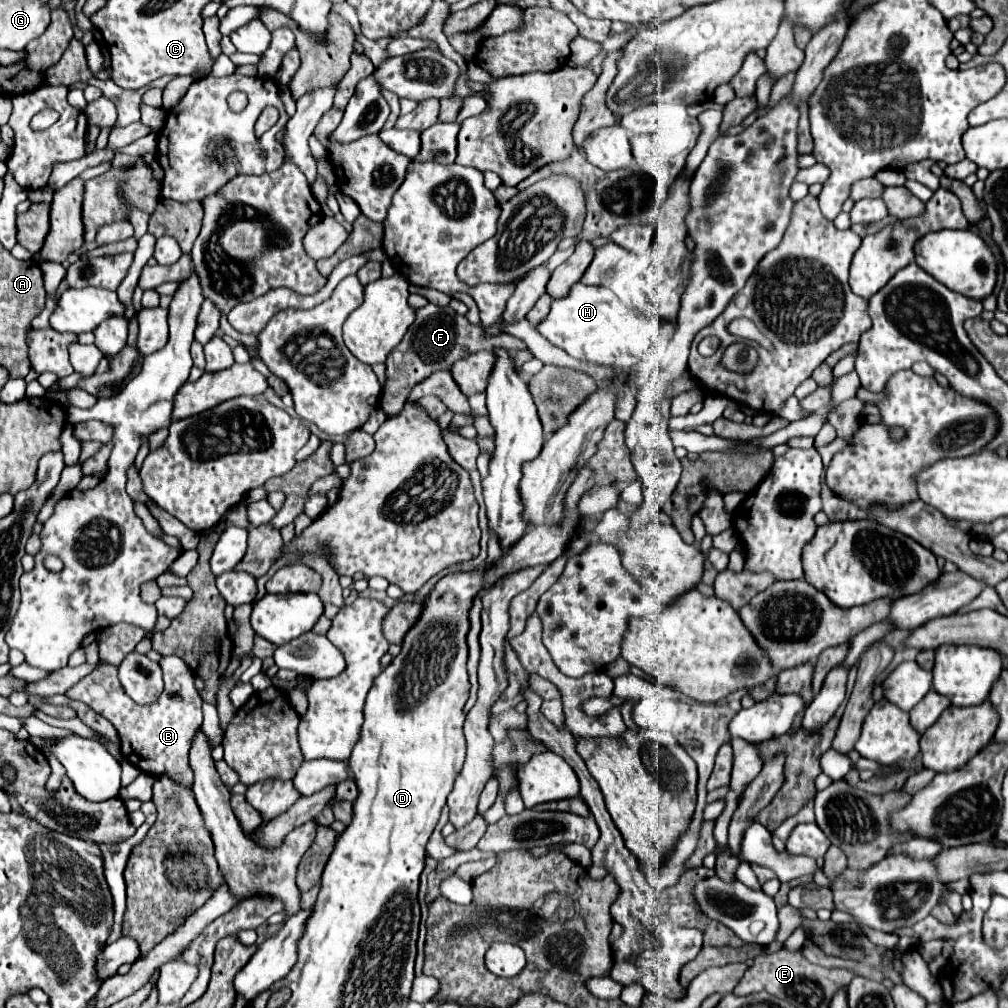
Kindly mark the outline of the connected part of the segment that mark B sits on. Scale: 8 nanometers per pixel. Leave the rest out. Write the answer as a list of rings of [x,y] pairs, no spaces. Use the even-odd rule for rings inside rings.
[[[173,655],[161,657],[159,667],[163,671],[165,689],[159,695],[159,699],[149,705],[137,705],[125,695],[117,678],[118,667],[113,667],[113,665],[97,667],[91,675],[87,675],[77,685],[73,685],[65,693],[65,697],[83,701],[95,713],[99,713],[107,721],[111,721],[119,733],[123,757],[129,763],[133,763],[139,771],[143,771],[151,777],[167,775],[175,783],[191,789],[193,769],[189,767],[189,749],[191,749],[191,741],[203,721],[203,713],[201,713],[203,701],[197,693],[193,671],[185,665],[185,661],[181,661],[179,657],[173,657]]]

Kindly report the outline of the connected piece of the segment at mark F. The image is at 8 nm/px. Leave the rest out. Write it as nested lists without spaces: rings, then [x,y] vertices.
[[[425,305],[421,309],[417,309],[417,319],[413,321],[413,325],[409,327],[409,331],[405,333],[403,341],[389,353],[385,367],[387,367],[387,381],[383,387],[383,395],[381,395],[381,409],[385,415],[397,415],[403,411],[407,397],[411,393],[411,389],[421,383],[425,377],[429,377],[433,371],[439,369],[451,369],[451,365],[467,355],[473,355],[477,351],[493,351],[493,349],[507,349],[511,353],[527,349],[527,345],[517,339],[511,337],[507,333],[499,333],[499,335],[485,335],[481,325],[471,325],[467,321],[467,317],[461,317],[457,313],[453,313],[453,309],[449,307],[437,307],[437,305]]]

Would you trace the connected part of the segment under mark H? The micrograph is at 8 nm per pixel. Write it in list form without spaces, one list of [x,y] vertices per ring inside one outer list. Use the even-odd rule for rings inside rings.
[[[575,283],[571,293],[563,299],[555,299],[551,303],[551,311],[545,321],[537,327],[537,331],[551,341],[555,347],[567,351],[575,359],[593,361],[597,365],[615,365],[615,367],[631,367],[641,359],[643,341],[651,337],[651,331],[659,335],[673,335],[677,329],[675,319],[661,319],[643,315],[639,311],[631,311],[621,305],[619,297],[605,287],[589,287],[583,283]]]

